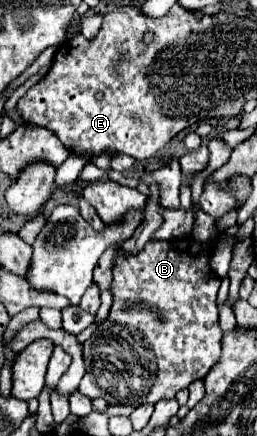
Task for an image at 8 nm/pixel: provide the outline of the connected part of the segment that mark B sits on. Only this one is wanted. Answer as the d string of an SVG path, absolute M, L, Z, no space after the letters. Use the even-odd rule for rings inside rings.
M190 236L186 238L180 238L180 240L158 240L158 242L148 242L144 246L144 250L138 254L138 256L130 256L130 258L124 258L124 256L116 256L114 258L114 268L112 268L112 274L114 274L114 282L112 282L112 288L110 292L114 294L114 304L112 304L112 310L110 310L110 316L106 322L102 322L98 326L98 330L84 342L84 366L86 366L86 374L78 386L78 392L88 396L90 400L94 398L104 398L108 404L116 406L116 404L128 404L132 408L138 408L142 404L156 404L158 400L164 400L164 398L174 398L178 390L184 390L188 388L194 380L200 380L208 374L208 370L218 362L218 356L220 356L220 338L222 338L222 328L218 324L218 306L216 306L216 294L218 294L218 288L220 288L220 278L212 272L210 268L210 246L206 244L198 244L196 240L192 240Z

